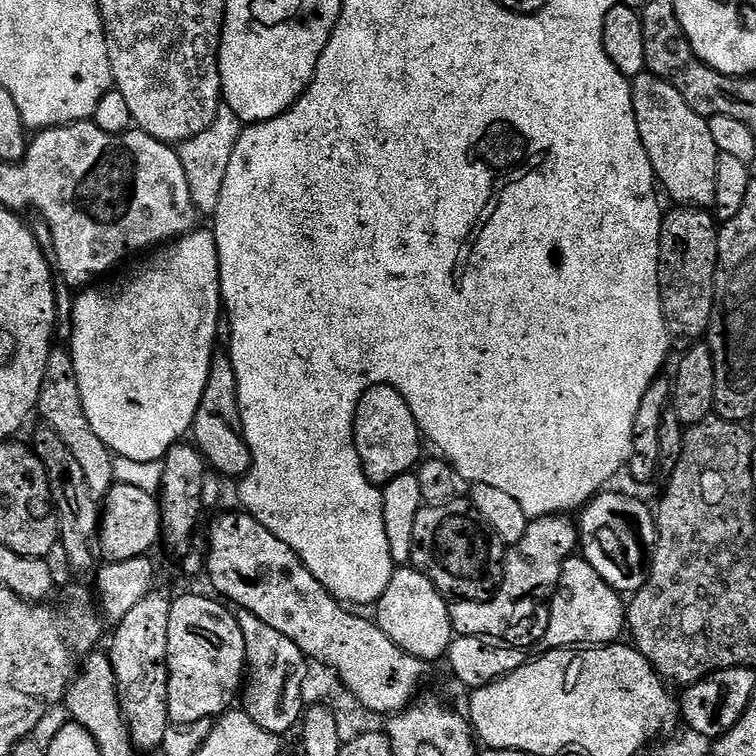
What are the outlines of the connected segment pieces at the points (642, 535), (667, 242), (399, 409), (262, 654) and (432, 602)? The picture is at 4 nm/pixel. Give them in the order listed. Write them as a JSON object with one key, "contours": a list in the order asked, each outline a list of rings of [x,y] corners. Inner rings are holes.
{"contours":[[[[604,490],[593,496],[579,513],[578,548],[616,592],[634,594],[648,580],[650,557],[656,546],[656,517],[653,509],[642,501],[612,491]]],[[[703,208],[671,209],[663,213],[664,221],[660,231],[660,293],[662,310],[666,318],[668,335],[673,341],[696,342],[707,333],[714,310],[716,293],[716,263],[718,262],[718,224],[711,211]]],[[[385,384],[374,386],[362,394],[354,418],[352,438],[359,471],[360,468],[364,471],[363,479],[373,486],[383,486],[394,478],[409,475],[421,459],[422,433],[414,414],[410,414],[406,398]]],[[[239,609],[235,613],[236,623],[243,636],[245,675],[240,696],[241,709],[256,726],[267,733],[285,735],[295,723],[299,723],[304,712],[300,685],[308,663],[304,652],[284,634],[267,626],[249,611]]],[[[400,566],[393,571],[390,586],[386,586],[386,594],[382,594],[382,598],[376,601],[374,605],[374,611],[376,611],[374,619],[379,624],[380,629],[401,650],[418,657],[419,660],[431,662],[431,660],[438,659],[439,656],[441,659],[447,653],[454,639],[450,614],[448,613],[449,607],[449,601],[436,589],[434,582],[430,582],[430,578],[426,578],[426,574],[422,574],[418,569],[411,566]]]]}

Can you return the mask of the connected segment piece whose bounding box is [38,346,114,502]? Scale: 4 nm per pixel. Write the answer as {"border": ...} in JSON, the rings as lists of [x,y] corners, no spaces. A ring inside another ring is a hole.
{"border":[[[53,347],[50,358],[46,358],[45,374],[40,387],[40,402],[38,416],[43,423],[62,438],[62,446],[70,452],[70,458],[79,475],[80,481],[86,486],[86,490],[92,495],[93,500],[103,501],[114,483],[112,479],[113,453],[94,434],[94,426],[90,426],[90,418],[86,418],[86,410],[82,406],[82,394],[78,390],[76,371],[72,361],[71,351],[67,347]]]}

